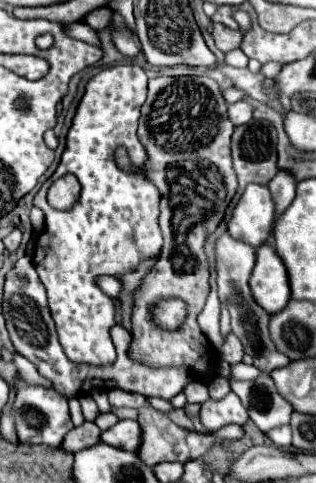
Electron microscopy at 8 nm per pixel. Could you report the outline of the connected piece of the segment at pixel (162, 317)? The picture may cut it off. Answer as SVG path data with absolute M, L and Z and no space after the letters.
M174 299L160 303L160 307L156 307L154 319L160 321L164 329L172 329L184 319L184 315L186 315L186 305L180 299Z

